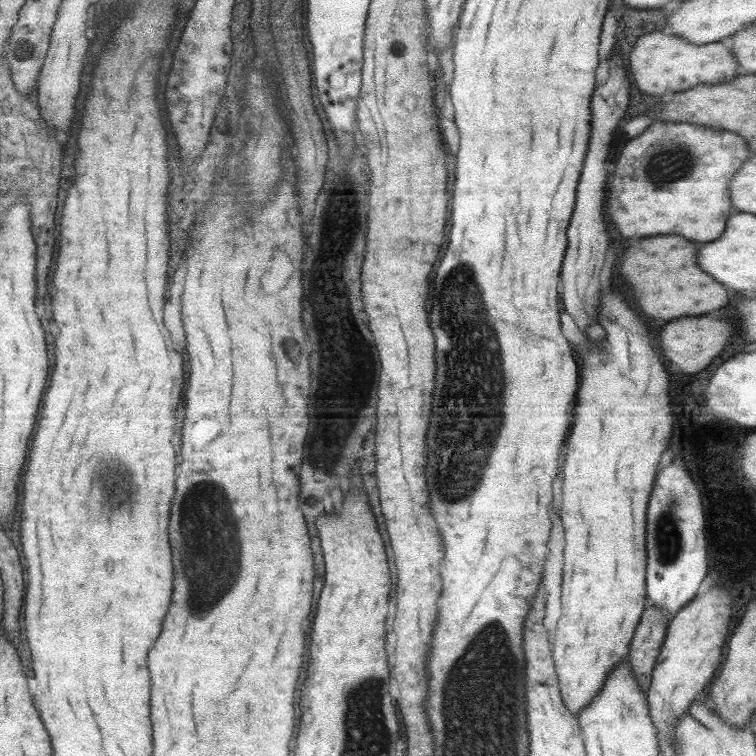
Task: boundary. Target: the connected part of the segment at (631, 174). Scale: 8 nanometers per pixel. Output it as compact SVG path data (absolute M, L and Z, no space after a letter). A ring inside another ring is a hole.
M652 122L640 136L628 141L616 160L608 184L614 192L608 194L608 216L628 238L674 234L676 230L678 236L692 242L712 242L724 232L731 215L728 178L750 156L746 142L734 132Z

